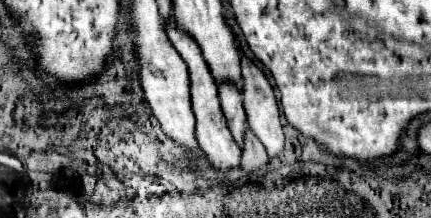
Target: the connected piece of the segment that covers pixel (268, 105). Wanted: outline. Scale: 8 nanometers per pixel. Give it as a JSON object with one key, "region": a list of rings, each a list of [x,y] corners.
{"region":[[[235,37],[235,45],[241,55],[241,77],[243,77],[243,107],[247,123],[259,141],[265,145],[269,157],[283,151],[283,129],[279,121],[279,103],[265,73],[243,55],[241,45]]]}

